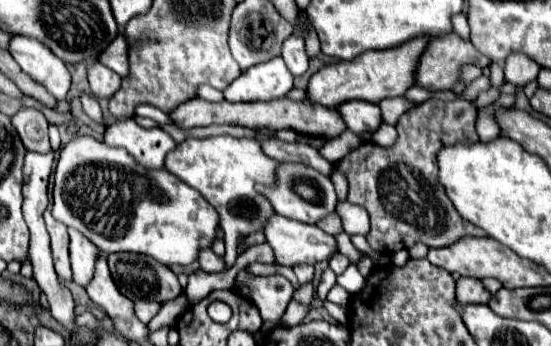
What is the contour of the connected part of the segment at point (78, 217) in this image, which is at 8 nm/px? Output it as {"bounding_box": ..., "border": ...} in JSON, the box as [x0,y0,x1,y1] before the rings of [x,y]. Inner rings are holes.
{"bounding_box":[52,135,218,265],"border":[[[76,135],[66,147],[62,147],[54,173],[52,197],[54,219],[82,231],[82,235],[86,235],[104,253],[132,251],[154,257],[164,265],[188,265],[196,259],[198,249],[210,247],[216,237],[218,213],[202,195],[198,195],[198,191],[190,189],[166,169],[144,169],[126,151],[106,147],[106,143],[92,135]]]}

